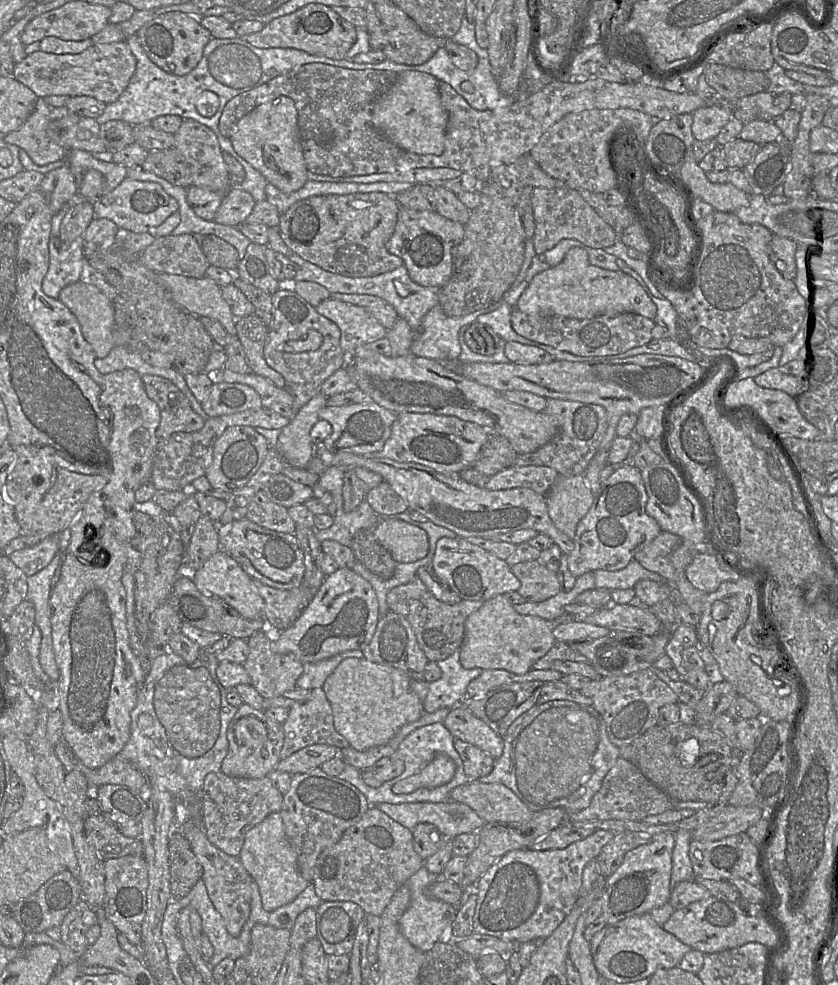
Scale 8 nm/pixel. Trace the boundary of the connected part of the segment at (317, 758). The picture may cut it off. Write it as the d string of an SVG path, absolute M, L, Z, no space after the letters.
M313 744L295 752L286 759L281 759L275 769L287 772L292 776L305 774L338 757L339 751L338 748L327 744Z

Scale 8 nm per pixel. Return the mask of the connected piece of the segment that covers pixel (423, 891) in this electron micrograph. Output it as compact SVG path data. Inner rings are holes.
M423 866L405 883L410 890L410 905L399 920L399 927L405 938L421 952L429 951L439 941L444 929L452 925L458 908L429 895L430 887L438 878Z

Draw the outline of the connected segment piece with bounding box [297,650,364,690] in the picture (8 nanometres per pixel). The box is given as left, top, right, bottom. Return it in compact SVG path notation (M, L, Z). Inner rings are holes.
M351 650L318 662L303 663L304 670L297 680L297 687L308 690L323 688L326 679L347 658L364 658L363 652L361 650Z

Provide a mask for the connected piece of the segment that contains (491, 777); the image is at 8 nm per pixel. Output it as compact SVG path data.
M553 700L535 705L519 716L508 728L502 755L495 760L493 770L478 781L502 783L534 813L547 808L563 808L568 815L587 808L600 790L603 779L620 757L620 748L609 739L605 723L592 704L577 704L569 700Z

